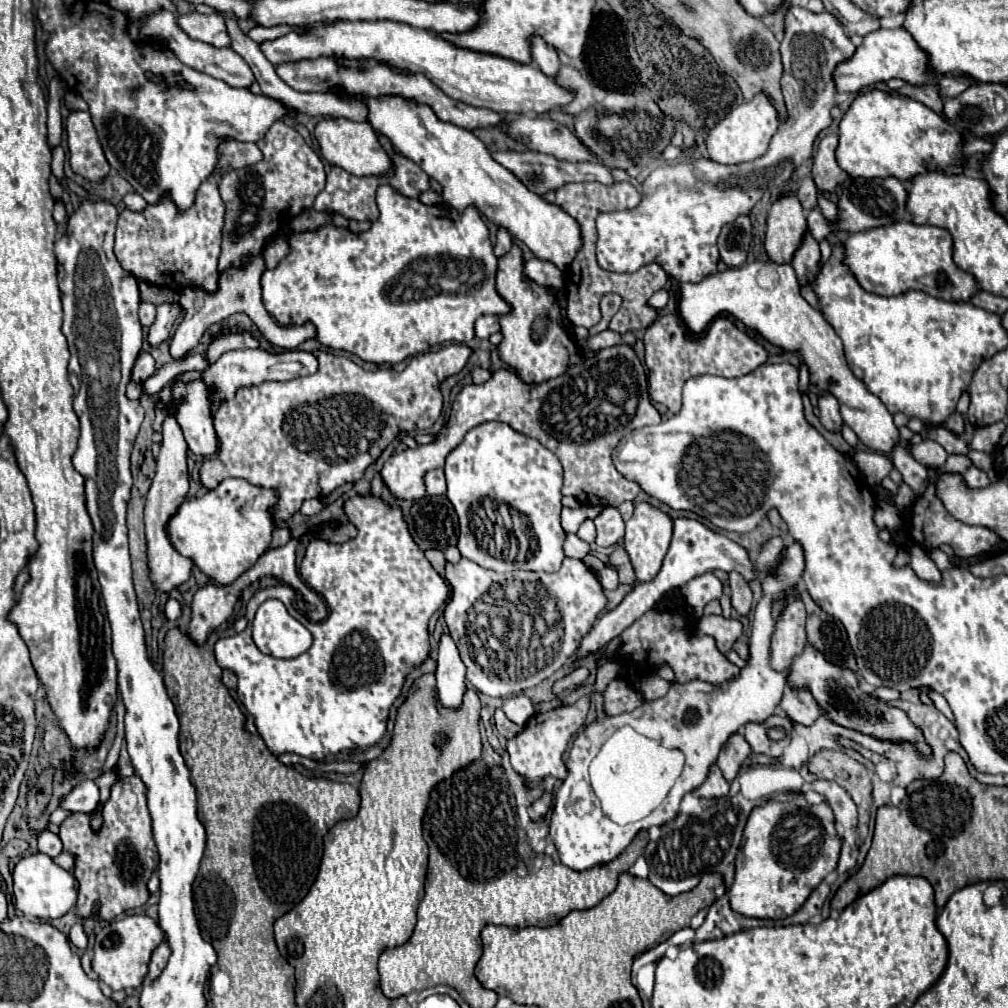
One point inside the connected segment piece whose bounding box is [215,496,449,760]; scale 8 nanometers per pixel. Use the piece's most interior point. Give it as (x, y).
(381, 591)

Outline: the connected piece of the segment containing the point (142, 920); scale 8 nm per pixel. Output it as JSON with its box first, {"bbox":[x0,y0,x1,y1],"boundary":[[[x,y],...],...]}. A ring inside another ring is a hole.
{"bbox":[93,914,165,990],"boundary":[[[133,914],[123,920],[117,920],[105,926],[95,938],[93,970],[99,976],[99,980],[111,990],[135,990],[143,984],[143,978],[147,976],[149,970],[147,966],[151,954],[163,940],[165,940],[163,928],[147,914]]]}

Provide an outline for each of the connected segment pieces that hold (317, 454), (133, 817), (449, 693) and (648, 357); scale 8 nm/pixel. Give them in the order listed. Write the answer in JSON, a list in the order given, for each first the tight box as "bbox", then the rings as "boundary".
[{"bbox":[199,344,473,522],"boundary":[[[451,344],[451,346],[445,346],[447,350],[439,350],[439,352],[425,352],[425,354],[419,354],[415,356],[407,368],[403,372],[395,372],[393,368],[377,368],[377,370],[365,370],[361,366],[357,366],[353,360],[345,358],[345,356],[335,356],[335,354],[329,354],[329,352],[323,352],[315,350],[312,353],[319,361],[319,372],[313,374],[313,376],[305,376],[305,378],[295,378],[295,380],[289,380],[289,382],[265,382],[261,386],[253,386],[253,388],[241,388],[235,396],[235,400],[231,402],[223,402],[223,406],[215,412],[215,430],[217,430],[217,436],[219,436],[219,442],[221,442],[221,450],[219,454],[215,454],[213,458],[205,460],[201,470],[199,470],[199,478],[201,478],[201,484],[207,488],[207,490],[213,490],[221,480],[225,478],[245,478],[247,482],[255,484],[255,486],[265,486],[265,488],[277,488],[279,490],[279,516],[275,516],[275,522],[285,522],[289,520],[305,500],[309,498],[327,498],[335,488],[347,484],[347,482],[357,482],[365,470],[379,458],[379,454],[397,438],[397,430],[401,432],[409,432],[409,430],[427,430],[435,424],[435,420],[439,418],[441,410],[443,410],[443,394],[441,394],[441,384],[459,374],[469,356],[473,354],[473,350],[465,344]]]},{"bbox":[59,774,159,922],"boundary":[[[137,774],[117,778],[111,786],[109,800],[101,808],[103,824],[99,830],[91,828],[91,816],[93,812],[67,816],[59,826],[59,838],[63,842],[63,852],[75,856],[73,874],[79,882],[79,896],[73,910],[77,918],[87,920],[97,916],[109,922],[149,900],[147,880],[159,864],[143,780]]]},{"bbox":[437,634,465,708],"boundary":[[[443,634],[439,640],[437,656],[437,694],[443,706],[457,708],[465,692],[465,664],[459,658],[457,646],[449,634]]]},{"bbox":[645,314,767,412],"boundary":[[[663,314],[655,324],[645,330],[645,364],[649,368],[649,394],[653,402],[661,402],[669,412],[681,410],[681,388],[689,378],[715,374],[723,378],[739,378],[751,374],[767,362],[767,350],[751,336],[741,332],[729,318],[715,318],[701,336],[691,336],[677,320],[677,314]]]}]

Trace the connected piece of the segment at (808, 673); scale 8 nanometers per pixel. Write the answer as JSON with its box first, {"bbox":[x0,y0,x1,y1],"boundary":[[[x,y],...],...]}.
{"bbox":[787,646,929,756],"boundary":[[[805,646],[803,654],[795,656],[795,660],[791,664],[791,672],[787,676],[787,682],[791,688],[809,688],[811,694],[815,696],[815,700],[819,702],[819,706],[823,708],[823,712],[833,722],[853,728],[853,730],[859,730],[859,732],[865,732],[865,734],[871,734],[871,736],[877,736],[877,738],[883,738],[883,740],[893,740],[893,742],[909,740],[917,746],[917,750],[923,756],[929,756],[929,748],[927,748],[927,744],[923,744],[921,732],[909,722],[909,718],[903,710],[891,708],[885,702],[877,702],[877,700],[869,698],[865,692],[859,692],[857,674],[851,670],[845,670],[845,668],[833,666],[831,662],[825,660],[825,656],[819,650]]]}

